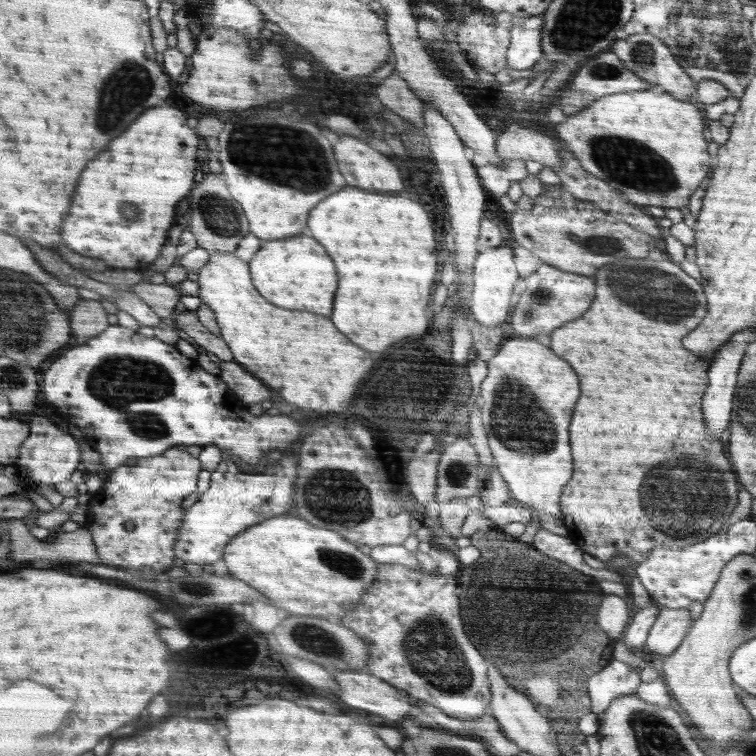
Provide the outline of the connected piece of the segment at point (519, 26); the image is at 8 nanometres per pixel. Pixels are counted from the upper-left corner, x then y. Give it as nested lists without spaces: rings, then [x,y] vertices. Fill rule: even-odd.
[[[528,15],[512,17],[511,44],[507,50],[508,70],[524,70],[533,68],[542,58],[540,46],[543,15]]]

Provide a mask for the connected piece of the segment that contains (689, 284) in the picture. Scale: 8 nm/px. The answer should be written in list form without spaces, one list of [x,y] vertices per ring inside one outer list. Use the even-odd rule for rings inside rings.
[[[664,255],[662,258],[631,258],[612,262],[604,265],[592,276],[596,286],[596,306],[584,314],[584,318],[578,318],[576,322],[568,322],[568,326],[562,325],[560,330],[555,330],[550,334],[550,346],[560,354],[560,358],[568,358],[572,366],[576,366],[576,374],[580,374],[580,382],[584,382],[584,398],[580,398],[580,406],[576,406],[576,418],[572,418],[572,454],[576,454],[576,478],[564,486],[564,498],[560,498],[562,510],[562,520],[568,538],[573,540],[583,552],[587,552],[604,563],[612,560],[614,556],[622,554],[632,563],[640,564],[652,554],[652,549],[656,545],[671,545],[684,548],[708,540],[716,534],[724,534],[725,524],[732,522],[729,520],[732,511],[738,505],[738,494],[744,490],[744,484],[740,482],[739,475],[736,474],[734,464],[731,462],[731,454],[728,454],[728,441],[725,436],[706,436],[706,426],[702,422],[702,410],[700,402],[706,390],[706,370],[708,364],[704,360],[698,360],[692,356],[688,350],[682,348],[682,338],[686,332],[694,330],[704,314],[706,314],[706,298],[702,292],[702,284],[684,270],[681,262],[676,262],[676,258]]]

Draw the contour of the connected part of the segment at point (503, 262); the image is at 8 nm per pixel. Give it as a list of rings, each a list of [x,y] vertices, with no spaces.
[[[496,247],[484,250],[476,256],[474,261],[473,276],[471,277],[471,294],[469,296],[470,315],[486,326],[496,326],[507,322],[510,309],[511,295],[514,286],[519,280],[516,270],[514,254],[511,247]]]

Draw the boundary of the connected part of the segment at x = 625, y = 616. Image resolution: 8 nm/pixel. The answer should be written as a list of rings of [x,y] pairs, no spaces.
[[[617,595],[604,597],[598,613],[599,628],[611,638],[621,639],[627,630],[628,622],[630,622],[630,614],[623,598]]]

